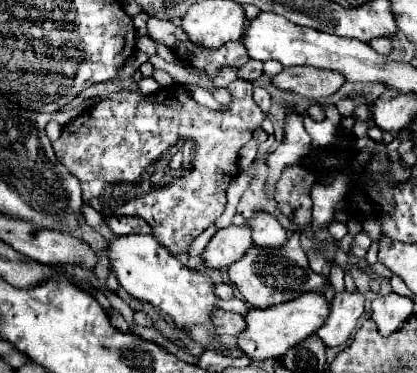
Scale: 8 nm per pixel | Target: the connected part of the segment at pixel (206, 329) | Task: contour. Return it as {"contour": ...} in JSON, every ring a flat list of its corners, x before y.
{"contour":[[125,235,111,239,107,245,107,257,109,271,115,273,119,285,129,295,155,305,161,313,167,313,181,331,191,333,195,341,213,349,209,345,213,339,213,325,209,317,219,299,213,293,213,281,209,275,181,265,181,261,167,253,167,249,163,249,163,245,159,245,151,235]]}

